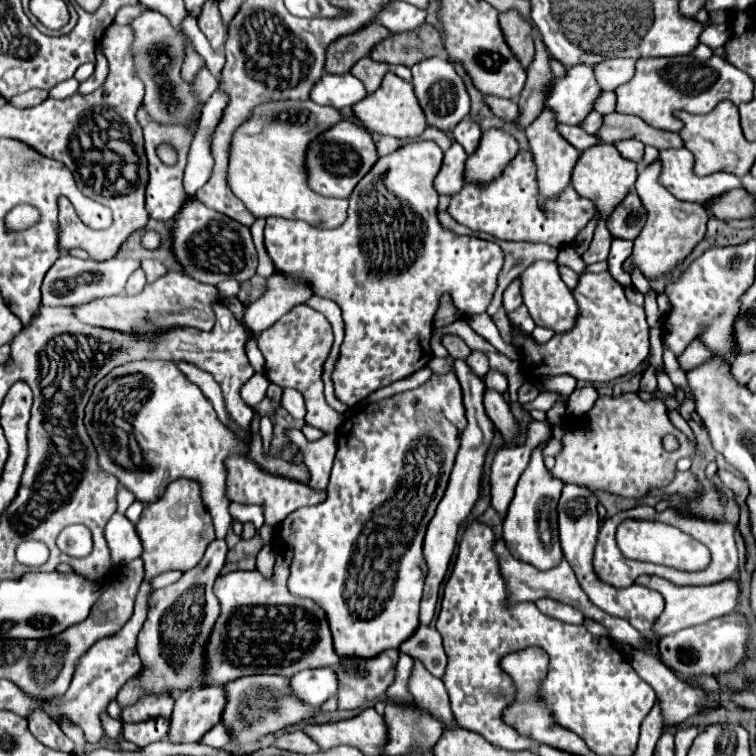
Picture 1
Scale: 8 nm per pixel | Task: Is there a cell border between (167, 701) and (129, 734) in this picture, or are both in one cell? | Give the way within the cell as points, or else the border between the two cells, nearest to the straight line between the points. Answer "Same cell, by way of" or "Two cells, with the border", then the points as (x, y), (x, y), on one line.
Two cells, with the border (123, 723), (147, 722), (149, 719), (158, 718), (169, 719)

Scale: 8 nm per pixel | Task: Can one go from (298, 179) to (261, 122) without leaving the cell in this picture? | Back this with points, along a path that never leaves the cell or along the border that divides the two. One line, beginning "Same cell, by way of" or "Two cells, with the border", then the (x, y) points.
Same cell, by way of (278, 155)

